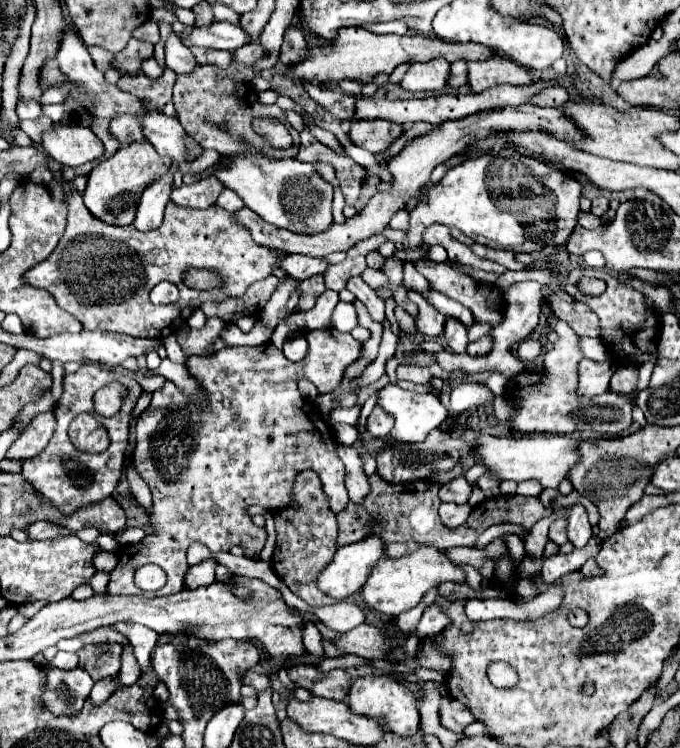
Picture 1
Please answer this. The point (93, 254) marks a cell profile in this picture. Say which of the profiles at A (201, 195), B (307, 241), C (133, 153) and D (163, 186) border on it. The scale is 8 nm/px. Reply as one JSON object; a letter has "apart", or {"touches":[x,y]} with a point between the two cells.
{"A":{"touches":[191,207]},"B":{"touches":[254,240]},"C":{"touches":[99,218]},"D":{"touches":[155,228]}}

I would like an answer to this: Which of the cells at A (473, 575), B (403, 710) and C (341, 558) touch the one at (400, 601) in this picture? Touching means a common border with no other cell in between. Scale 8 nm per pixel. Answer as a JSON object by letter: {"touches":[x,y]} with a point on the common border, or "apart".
{"A":{"touches":[465,574]},"B":"apart","C":{"touches":[370,573]}}

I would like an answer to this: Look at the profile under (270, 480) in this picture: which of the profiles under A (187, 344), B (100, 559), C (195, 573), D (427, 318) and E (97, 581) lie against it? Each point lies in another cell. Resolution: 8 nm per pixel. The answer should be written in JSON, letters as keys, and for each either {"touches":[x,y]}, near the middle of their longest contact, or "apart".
{"A":{"touches":[201,355]},"B":{"touches":[116,563]},"C":{"touches":[184,576]},"D":"apart","E":{"touches":[107,582]}}

